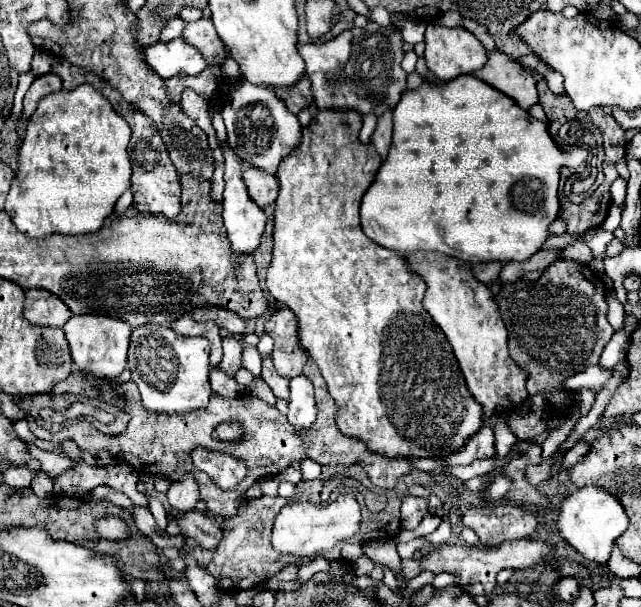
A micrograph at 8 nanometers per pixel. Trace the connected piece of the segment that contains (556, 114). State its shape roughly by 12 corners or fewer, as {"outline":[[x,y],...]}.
{"outline":[[545,79],[537,81],[539,103],[551,121],[555,139],[563,123],[575,119],[577,110],[567,95],[553,95]]}

